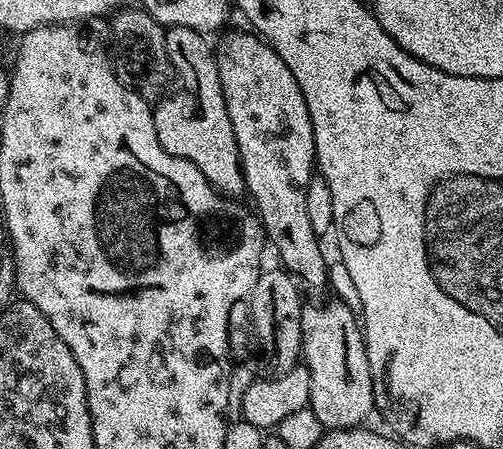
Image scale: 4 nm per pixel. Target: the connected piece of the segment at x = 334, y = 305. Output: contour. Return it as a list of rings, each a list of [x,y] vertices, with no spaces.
[[[329,300],[328,309],[319,309],[316,305],[305,304],[302,309],[302,343],[300,351],[302,364],[310,373],[310,399],[308,408],[318,415],[318,423],[322,423],[325,430],[355,429],[363,426],[368,416],[373,416],[376,400],[374,399],[374,383],[370,375],[370,363],[364,346],[364,334],[357,314],[350,311],[341,301]]]

